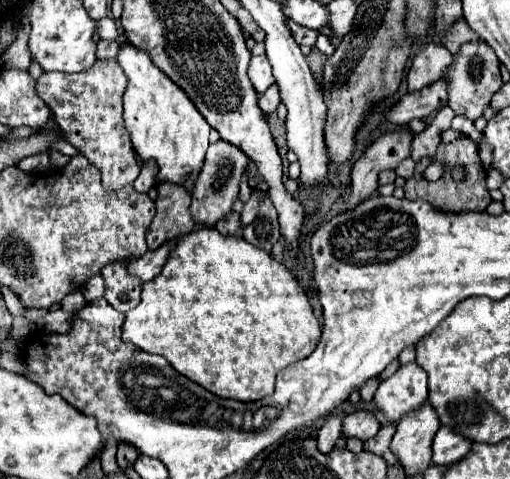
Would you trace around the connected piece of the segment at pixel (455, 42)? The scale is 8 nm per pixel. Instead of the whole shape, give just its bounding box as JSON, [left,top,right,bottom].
[442,18,478,54]

